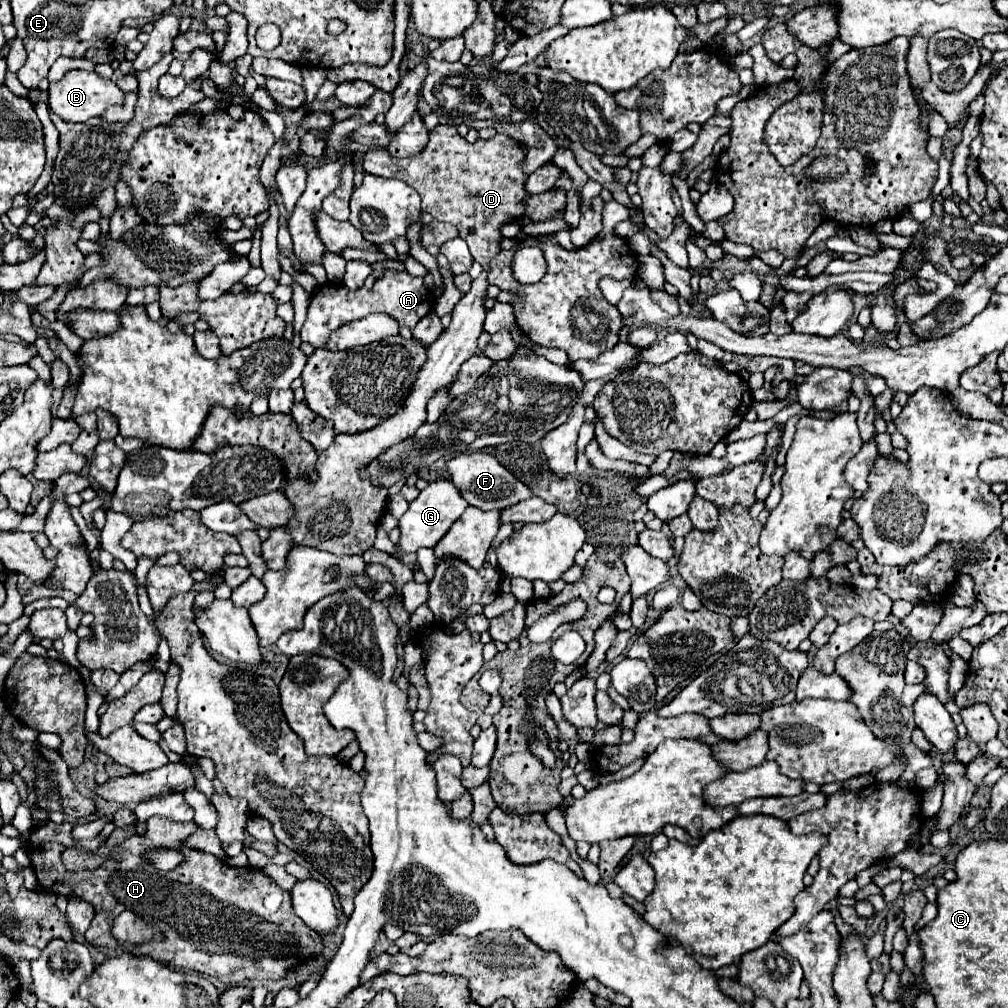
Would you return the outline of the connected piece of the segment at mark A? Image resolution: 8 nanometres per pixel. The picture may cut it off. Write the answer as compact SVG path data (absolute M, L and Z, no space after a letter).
M384 269L384 273L375 283L373 288L359 288L359 290L347 290L347 286L343 284L321 284L317 286L317 290L311 296L309 302L309 314L307 314L307 322L301 328L301 340L313 346L313 348L323 348L327 344L327 338L333 330L337 330L339 326L359 320L367 314L373 312L383 312L389 314L391 318L395 318L399 322L401 328L415 328L415 324L427 316L433 310L433 296L431 290L423 284L423 278L413 278L406 271L393 272Z

